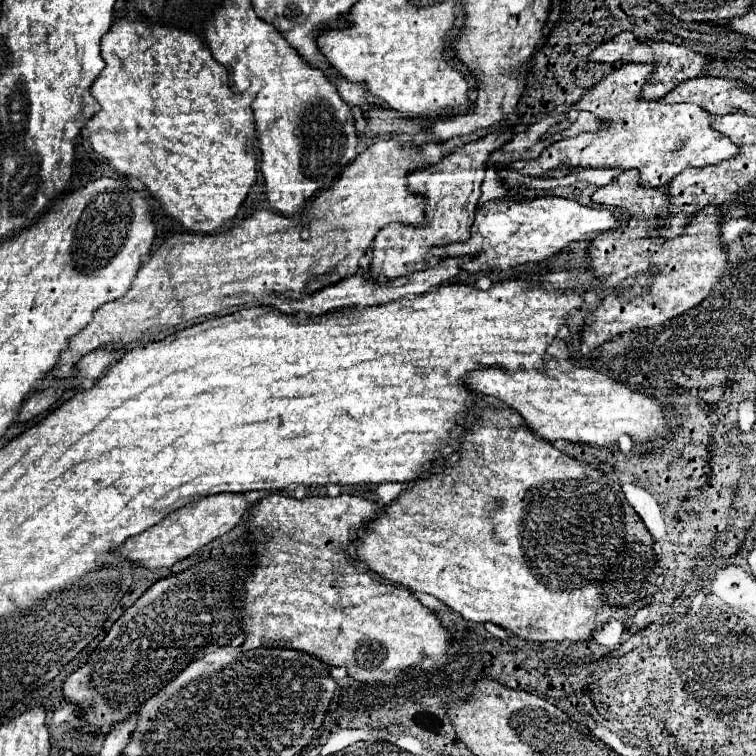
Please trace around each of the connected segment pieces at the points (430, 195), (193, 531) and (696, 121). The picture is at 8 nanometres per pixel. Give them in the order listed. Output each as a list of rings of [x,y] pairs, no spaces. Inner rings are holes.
[[[490,133],[482,139],[466,143],[462,149],[456,149],[440,163],[412,171],[408,175],[408,189],[428,199],[426,225],[412,227],[412,225],[392,223],[384,227],[372,243],[372,263],[370,263],[372,279],[380,279],[380,277],[398,279],[434,267],[440,261],[440,257],[432,255],[434,247],[446,247],[450,243],[464,243],[470,239],[470,227],[474,223],[474,211],[480,199],[480,185],[486,169],[484,163],[488,155],[500,149],[508,139],[510,133]]]
[[[218,493],[212,497],[202,497],[200,501],[188,503],[186,507],[166,515],[160,523],[152,525],[144,533],[126,539],[126,543],[120,549],[116,549],[116,553],[124,555],[130,561],[138,561],[148,569],[172,567],[182,557],[196,553],[212,539],[228,533],[248,515],[248,511],[250,511],[250,503],[244,493]]]
[[[628,63],[608,77],[598,81],[590,91],[586,91],[580,101],[570,109],[568,119],[554,127],[560,131],[568,127],[580,109],[594,113],[596,117],[608,121],[608,125],[596,133],[580,133],[552,143],[538,159],[516,161],[512,169],[526,177],[540,177],[556,167],[622,167],[638,169],[640,185],[644,187],[664,187],[686,167],[706,167],[730,159],[738,153],[738,147],[724,135],[712,129],[712,115],[694,103],[664,103],[664,101],[644,101],[640,91],[648,83],[652,65]]]

